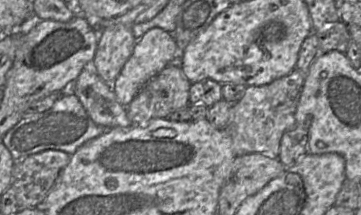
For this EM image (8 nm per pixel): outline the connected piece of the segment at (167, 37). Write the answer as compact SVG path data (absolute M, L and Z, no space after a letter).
M159 27L149 29L135 43L133 52L126 61L120 74L113 83L108 83L113 89L117 101L127 107L140 89L154 76L161 72L178 51L177 43L173 35Z

